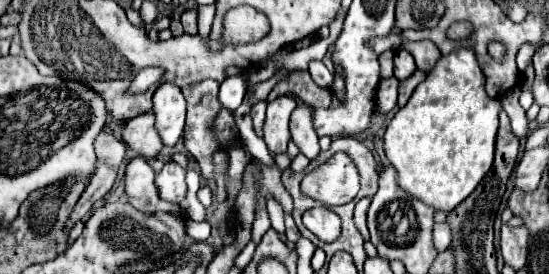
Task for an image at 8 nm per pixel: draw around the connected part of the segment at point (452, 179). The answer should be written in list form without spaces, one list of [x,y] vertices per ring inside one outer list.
[[[460,47],[442,55],[410,101],[394,115],[384,133],[384,151],[398,169],[398,185],[434,209],[452,211],[490,171],[502,103],[490,99],[474,51]]]

